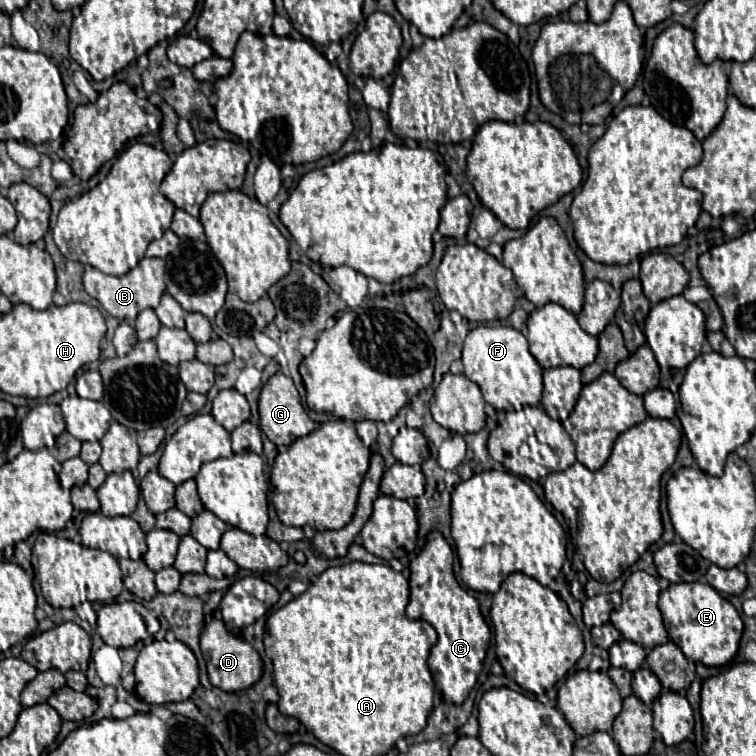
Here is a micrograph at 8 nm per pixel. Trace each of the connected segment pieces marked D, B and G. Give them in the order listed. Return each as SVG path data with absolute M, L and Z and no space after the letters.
M212 620L206 624L206 630L202 630L202 654L206 660L210 682L224 690L224 692L238 692L244 688L250 688L256 684L262 676L262 660L260 654L242 638L230 634L222 620Z
M142 258L138 262L138 266L124 276L108 276L96 268L86 268L82 282L84 282L86 292L92 298L96 298L110 316L114 316L118 320L126 320L126 318L134 320L142 310L158 306L158 302L166 290L164 272L166 270L164 270L162 258Z
M282 372L274 374L260 392L260 430L276 446L290 446L294 440L310 434L314 428L316 428L316 422L308 418L292 378L284 376Z

